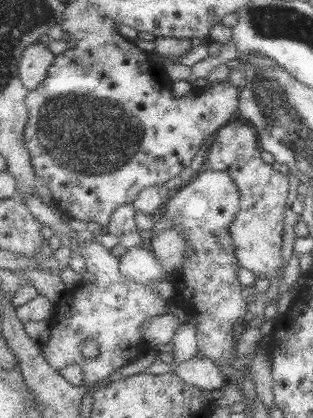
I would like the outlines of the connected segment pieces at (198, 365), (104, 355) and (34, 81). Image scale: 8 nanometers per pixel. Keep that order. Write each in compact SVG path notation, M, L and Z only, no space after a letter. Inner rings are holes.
M193 357L176 365L174 372L185 382L201 390L222 390L227 383L227 377L221 372L221 368L209 358Z
M90 239L85 243L80 243L81 255L86 260L87 275L81 286L76 286L72 290L67 290L65 298L59 302L59 312L57 312L57 324L53 326L53 336L41 346L43 357L57 371L69 364L77 364L83 370L84 383L92 386L93 383L106 383L117 375L117 372L129 362L140 357L147 349L145 339L143 339L143 324L153 318L172 311L176 311L171 301L161 298L150 292L151 288L147 284L137 283L121 273L120 258L113 256L110 250L99 244L95 239ZM93 339L99 344L100 354L94 359L85 358L80 354L80 342Z
M36 43L29 46L24 51L20 62L22 83L30 91L39 88L48 77L49 69L53 66L55 58L58 58L58 56L55 56L47 45Z

